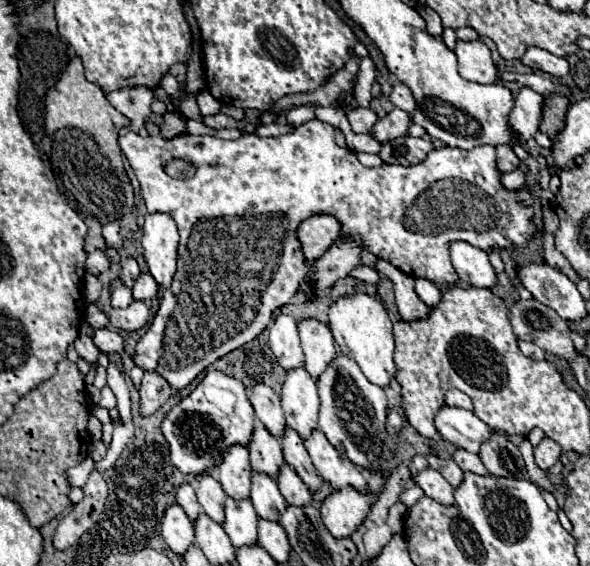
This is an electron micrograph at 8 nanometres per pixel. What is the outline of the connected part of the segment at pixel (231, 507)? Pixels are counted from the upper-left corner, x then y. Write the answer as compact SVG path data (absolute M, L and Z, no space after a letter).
M228 497L224 531L230 537L232 545L234 547L256 545L256 527L258 527L258 515L256 515L250 499L236 501L236 499Z

